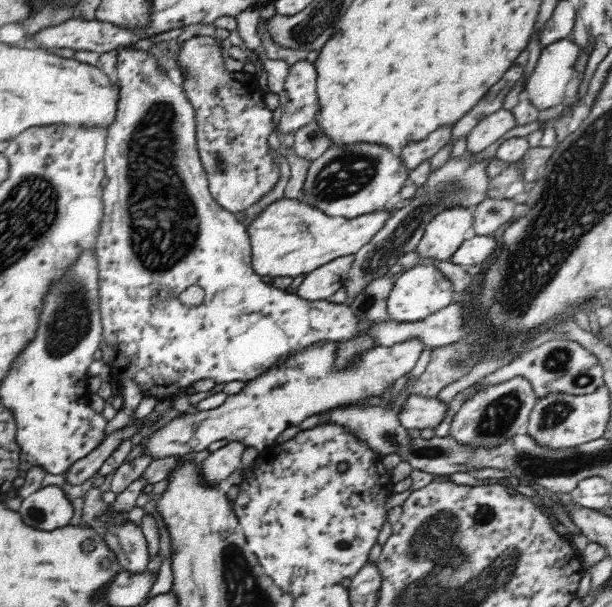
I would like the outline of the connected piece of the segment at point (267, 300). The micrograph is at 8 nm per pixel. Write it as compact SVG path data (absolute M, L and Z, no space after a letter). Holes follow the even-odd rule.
M126 45L116 50L116 82L117 103L114 113L114 120L107 126L107 137L105 146L105 176L106 186L103 187L104 206L103 218L96 238L95 251L98 258L98 274L100 278L100 314L102 315L103 338L112 347L108 364L113 380L124 381L125 378L134 378L138 381L142 394L159 399L169 399L172 395L181 390L188 390L193 382L202 378L212 378L216 383L226 383L230 380L241 380L243 383L256 378L268 369L273 368L278 362L288 358L292 353L306 348L309 344L323 340L354 340L360 336L371 338L380 347L390 347L394 344L402 344L408 340L419 340L422 349L432 351L442 345L460 341L466 336L475 334L475 329L470 323L464 323L462 314L465 313L465 305L450 303L444 308L425 316L422 320L412 322L398 322L392 319L385 321L372 321L370 319L358 319L348 303L334 303L326 296L323 300L310 301L302 299L295 294L286 294L286 290L279 290L270 284L262 282L262 276L258 276L250 264L250 241L246 235L246 227L238 221L235 214L226 212L210 194L207 182L206 171L202 166L197 151L196 142L196 119L195 110L190 101L186 98L182 87L174 83L170 73L162 69L158 59L149 50ZM190 286L199 286L204 291L204 298L196 306L186 306L178 300L180 294ZM160 290L168 290L171 298L169 300L157 300Z

